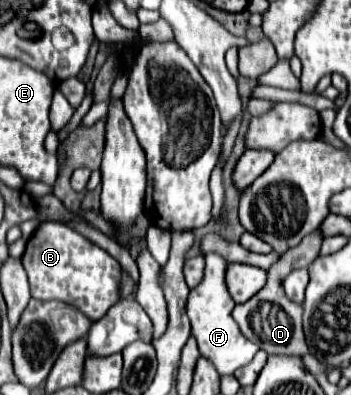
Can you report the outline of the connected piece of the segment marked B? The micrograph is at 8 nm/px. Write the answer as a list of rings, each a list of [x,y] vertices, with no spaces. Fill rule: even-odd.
[[[40,223],[22,255],[22,265],[30,279],[30,293],[40,301],[62,301],[80,309],[90,321],[102,319],[120,299],[122,267],[102,247],[60,223]]]

